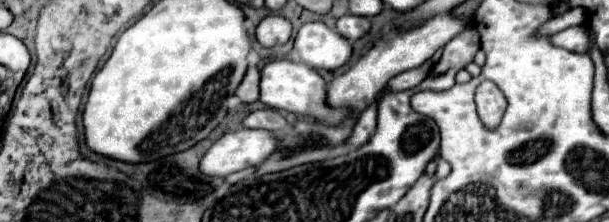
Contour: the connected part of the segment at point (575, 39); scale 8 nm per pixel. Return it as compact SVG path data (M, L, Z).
M571 26L567 30L561 30L551 36L551 44L563 46L571 52L589 52L589 36L583 26Z

